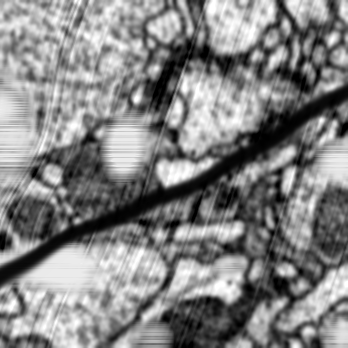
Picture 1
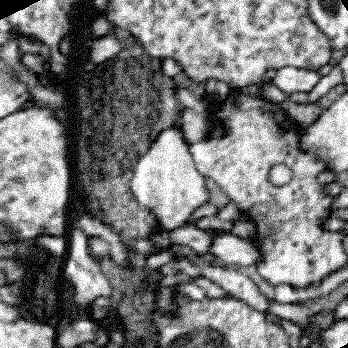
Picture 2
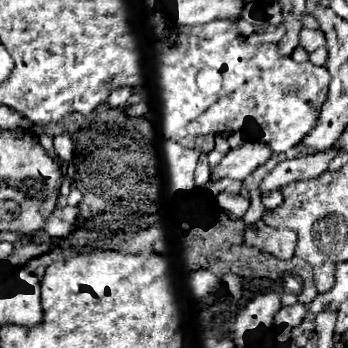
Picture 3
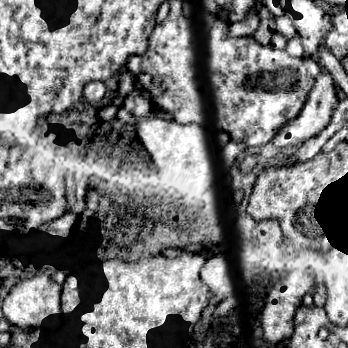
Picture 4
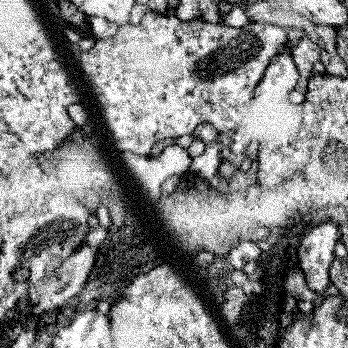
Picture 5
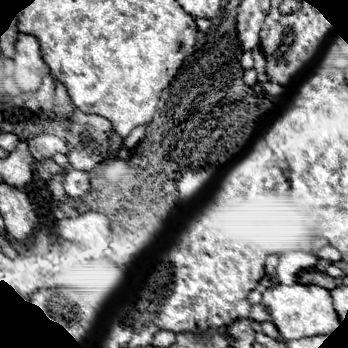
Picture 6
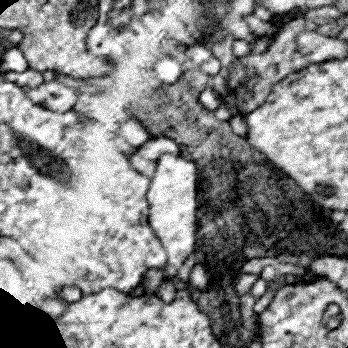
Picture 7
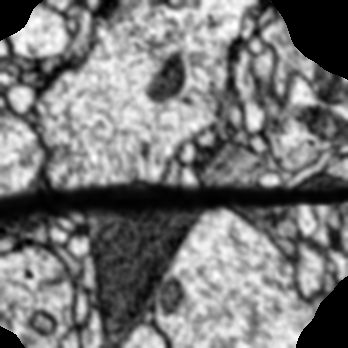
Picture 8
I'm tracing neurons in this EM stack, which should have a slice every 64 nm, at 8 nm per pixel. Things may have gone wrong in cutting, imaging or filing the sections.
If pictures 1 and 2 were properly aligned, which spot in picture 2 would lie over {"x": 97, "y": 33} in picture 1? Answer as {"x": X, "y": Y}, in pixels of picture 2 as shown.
{"x": 248, "y": 27}

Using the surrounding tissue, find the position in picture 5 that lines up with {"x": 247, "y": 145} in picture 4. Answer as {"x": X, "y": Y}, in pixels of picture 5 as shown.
{"x": 233, "y": 122}

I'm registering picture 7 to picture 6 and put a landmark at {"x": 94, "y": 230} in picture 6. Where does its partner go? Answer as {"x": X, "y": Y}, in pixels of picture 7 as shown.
{"x": 163, "y": 64}

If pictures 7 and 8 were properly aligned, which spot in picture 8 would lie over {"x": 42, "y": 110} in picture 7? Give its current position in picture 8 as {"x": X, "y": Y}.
{"x": 225, "y": 48}

